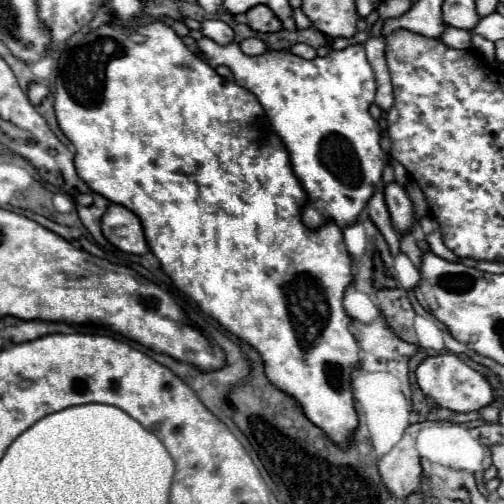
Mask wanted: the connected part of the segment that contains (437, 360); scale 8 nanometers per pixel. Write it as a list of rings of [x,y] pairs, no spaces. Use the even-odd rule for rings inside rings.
[[[454,353],[434,355],[434,357],[424,359],[420,363],[420,367],[416,369],[416,379],[418,379],[418,385],[424,395],[432,397],[440,407],[452,409],[456,413],[478,411],[492,401],[492,389],[490,389],[488,381],[480,373],[476,373],[474,369],[464,365]]]

